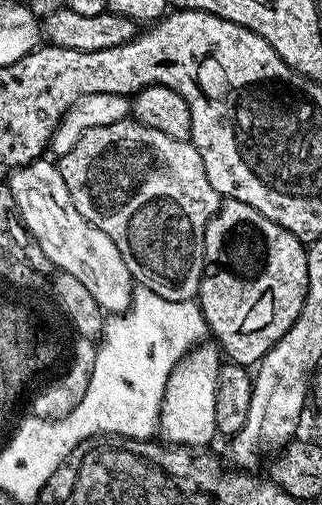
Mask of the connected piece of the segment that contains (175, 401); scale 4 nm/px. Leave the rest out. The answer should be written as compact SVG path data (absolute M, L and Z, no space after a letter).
M204 341L186 353L173 369L165 387L159 417L159 432L164 435L165 442L200 449L217 436L215 409L220 368L218 357L220 358L219 348Z

